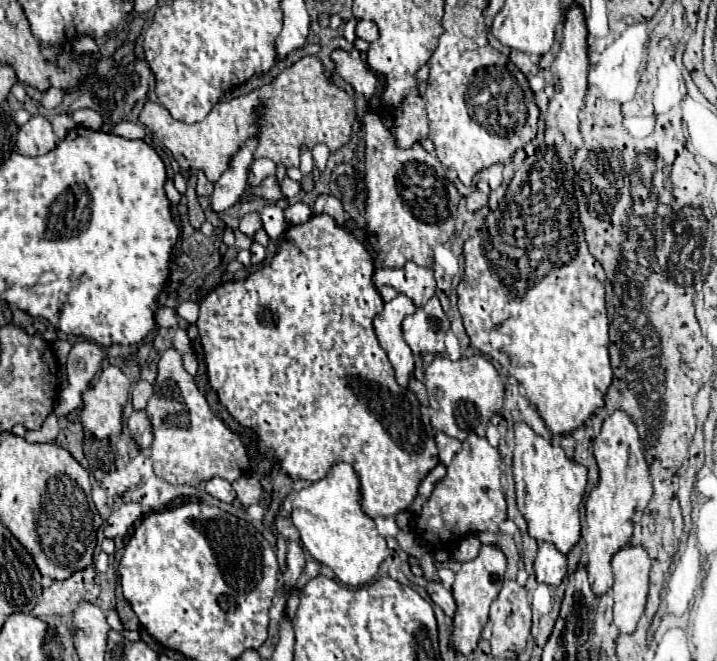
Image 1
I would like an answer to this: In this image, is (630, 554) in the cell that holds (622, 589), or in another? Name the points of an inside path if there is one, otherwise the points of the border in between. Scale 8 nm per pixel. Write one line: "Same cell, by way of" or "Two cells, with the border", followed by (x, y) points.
Same cell, by way of (624, 571)

